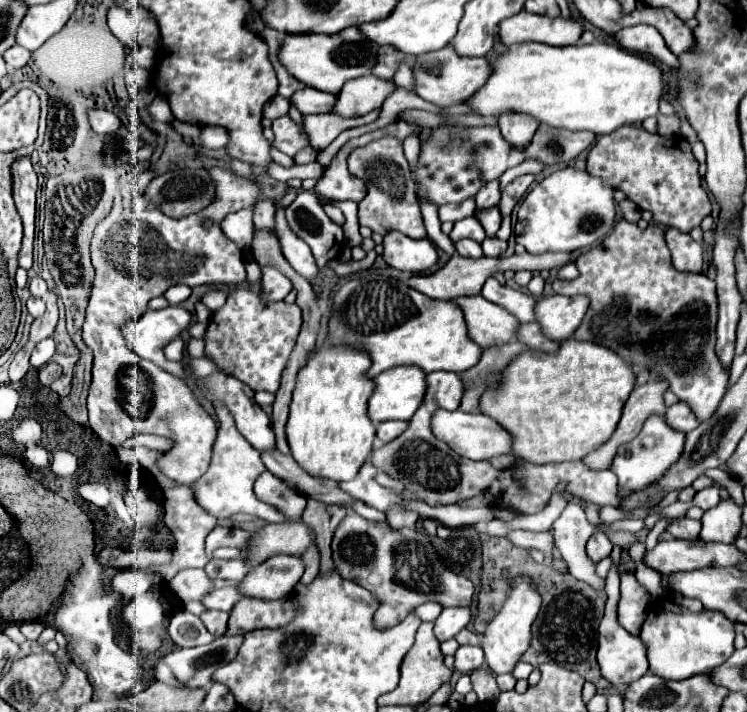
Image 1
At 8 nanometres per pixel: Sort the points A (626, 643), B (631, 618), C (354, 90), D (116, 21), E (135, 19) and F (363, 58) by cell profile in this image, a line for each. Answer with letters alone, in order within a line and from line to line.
A
B
C
D E
F

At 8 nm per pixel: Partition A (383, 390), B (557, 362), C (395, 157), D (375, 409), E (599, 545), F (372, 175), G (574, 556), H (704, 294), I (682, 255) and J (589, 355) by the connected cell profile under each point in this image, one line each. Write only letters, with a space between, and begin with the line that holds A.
A D
B J
C F
E
G
H
I

